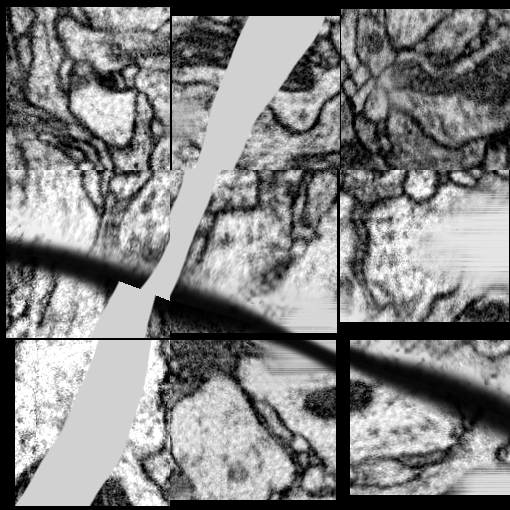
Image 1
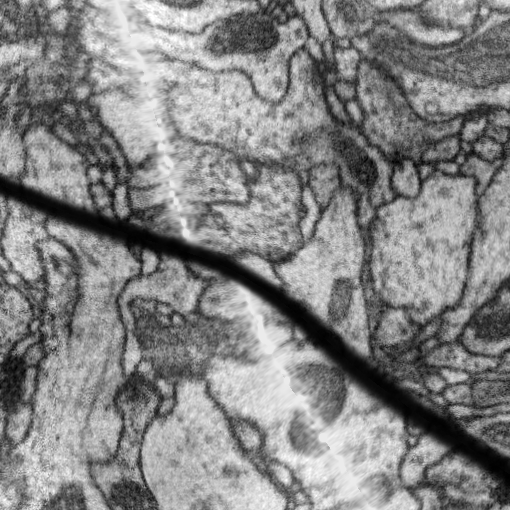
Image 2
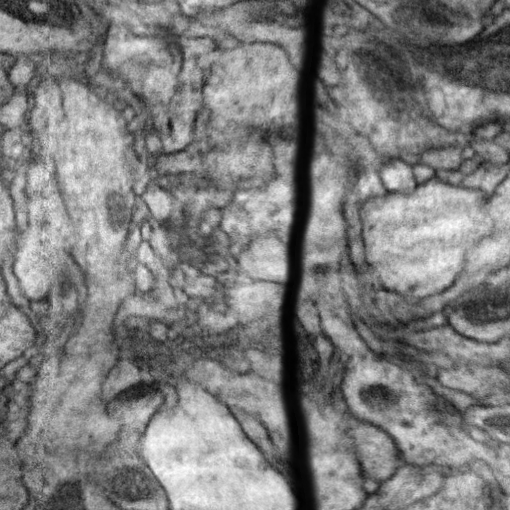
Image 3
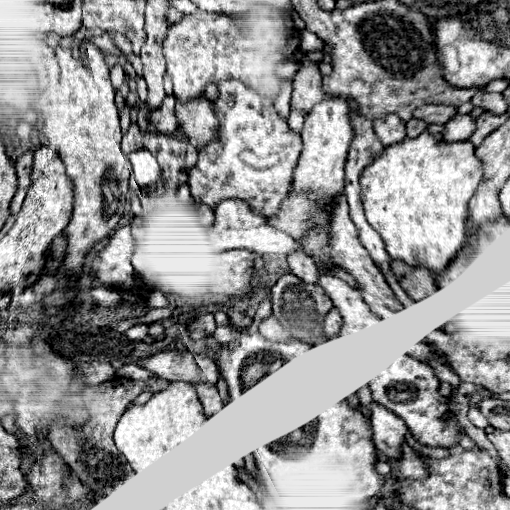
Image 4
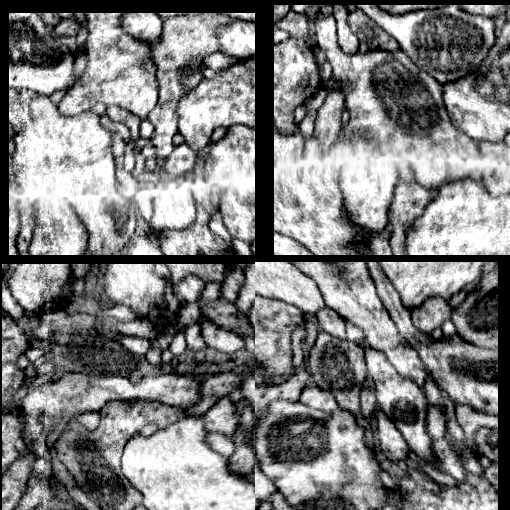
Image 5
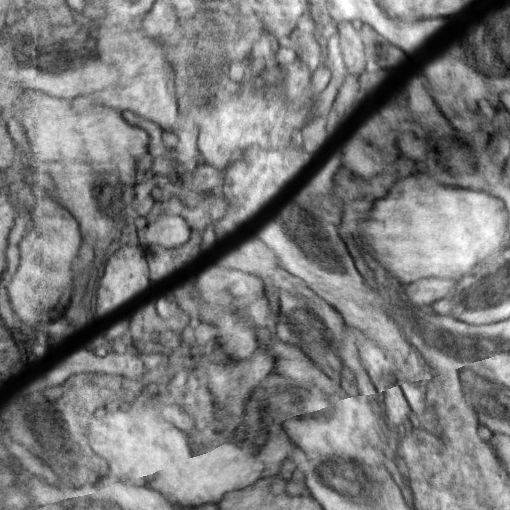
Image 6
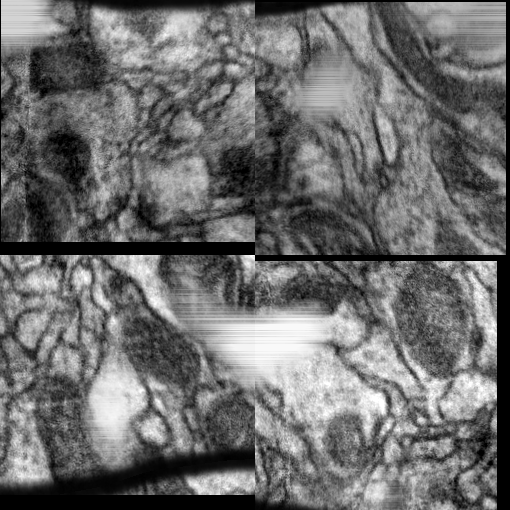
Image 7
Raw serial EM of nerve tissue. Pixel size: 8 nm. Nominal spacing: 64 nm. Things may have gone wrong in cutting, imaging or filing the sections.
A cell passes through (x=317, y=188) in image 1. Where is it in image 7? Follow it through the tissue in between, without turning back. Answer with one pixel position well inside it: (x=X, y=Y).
(x=93, y=318)

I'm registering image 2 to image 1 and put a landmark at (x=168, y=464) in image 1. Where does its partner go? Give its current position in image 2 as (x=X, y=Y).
(x=121, y=478)

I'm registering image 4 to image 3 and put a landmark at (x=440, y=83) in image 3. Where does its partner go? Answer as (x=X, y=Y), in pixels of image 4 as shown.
(x=455, y=40)

